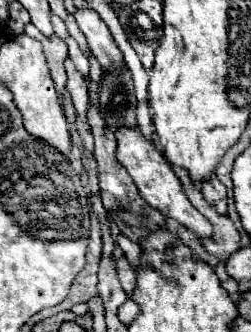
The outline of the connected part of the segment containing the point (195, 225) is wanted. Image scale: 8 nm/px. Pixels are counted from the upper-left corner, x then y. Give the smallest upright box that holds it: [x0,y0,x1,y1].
[117,130,213,240]

